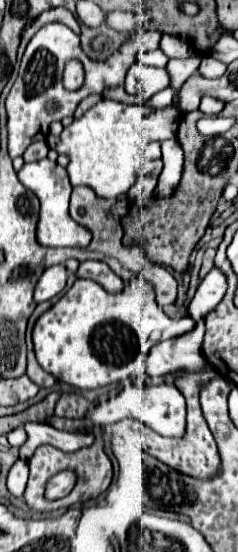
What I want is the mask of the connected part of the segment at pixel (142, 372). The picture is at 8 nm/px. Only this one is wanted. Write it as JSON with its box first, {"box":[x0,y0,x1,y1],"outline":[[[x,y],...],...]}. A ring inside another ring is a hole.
{"box":[32,275,196,389],"outline":[[[140,275],[130,283],[126,283],[126,291],[118,295],[108,293],[100,283],[92,279],[76,279],[76,283],[62,295],[62,299],[56,301],[48,311],[44,311],[38,317],[32,331],[32,341],[38,363],[60,383],[68,383],[80,389],[96,389],[132,377],[146,377],[146,361],[150,349],[166,339],[186,335],[194,327],[196,323],[190,317],[184,319],[166,317],[164,311],[154,301],[152,285]]]}

